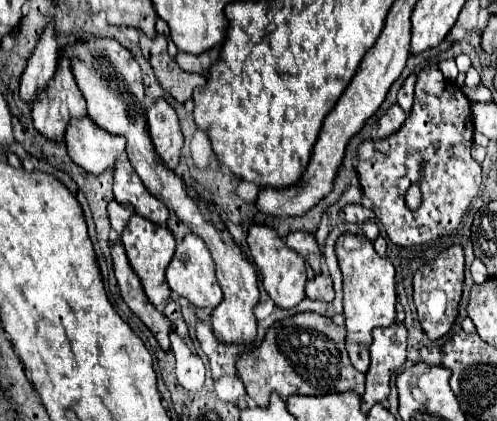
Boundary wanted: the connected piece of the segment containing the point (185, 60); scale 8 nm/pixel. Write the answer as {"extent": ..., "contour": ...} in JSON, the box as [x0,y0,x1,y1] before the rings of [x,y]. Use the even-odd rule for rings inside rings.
{"extent":[175,53,207,75],"contour":[[[179,53],[179,55],[175,57],[175,61],[177,61],[179,67],[185,69],[185,71],[195,71],[195,73],[201,73],[201,75],[207,73],[207,69],[205,69],[203,63],[201,63],[201,57],[195,57],[195,55],[189,55],[189,53]]]}

